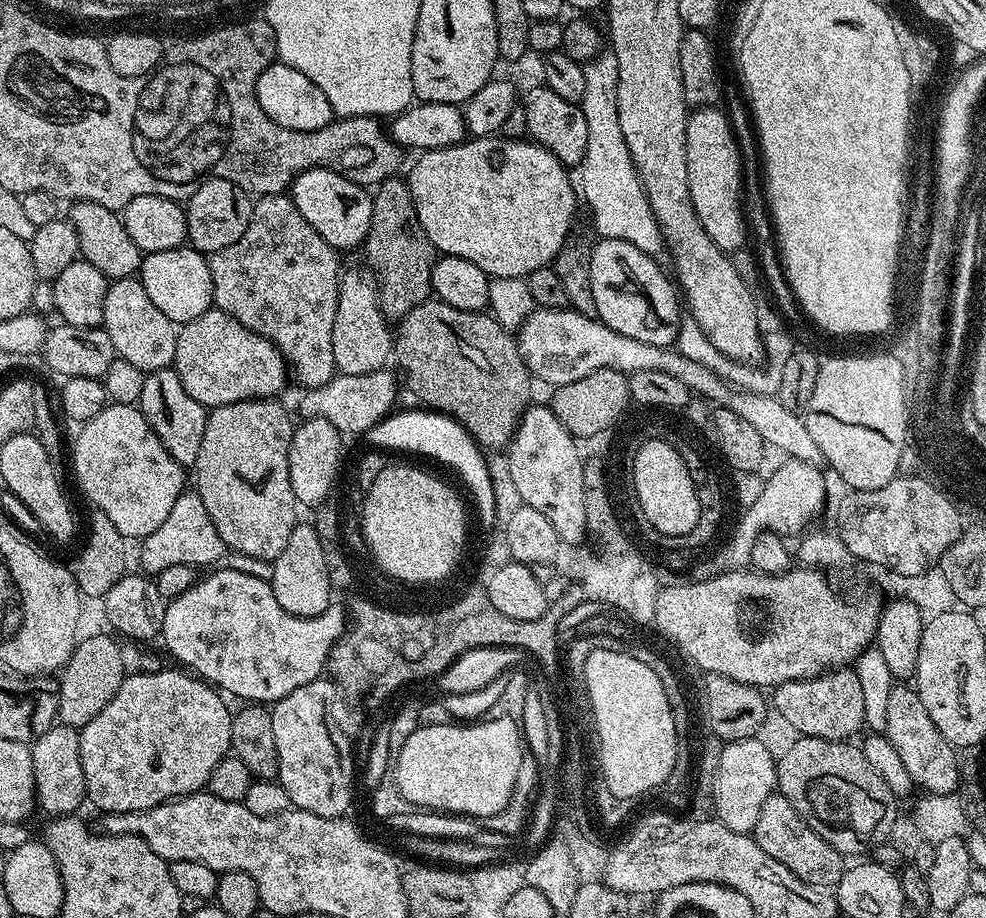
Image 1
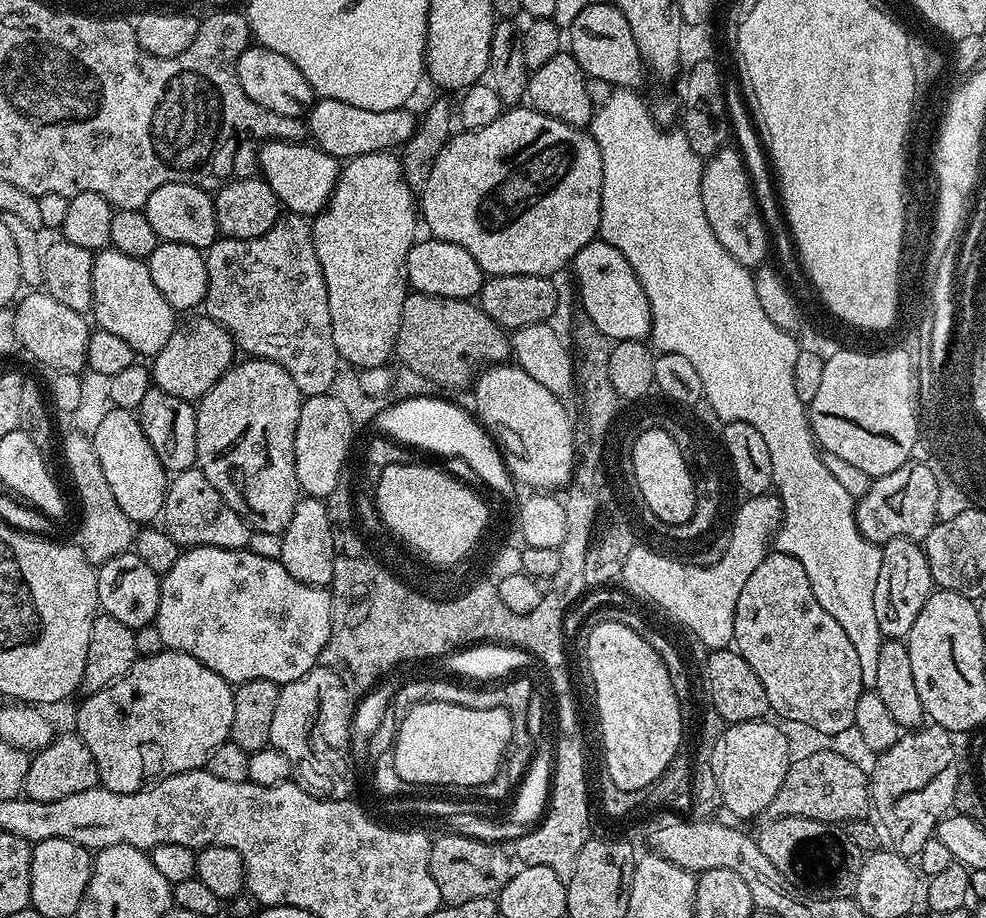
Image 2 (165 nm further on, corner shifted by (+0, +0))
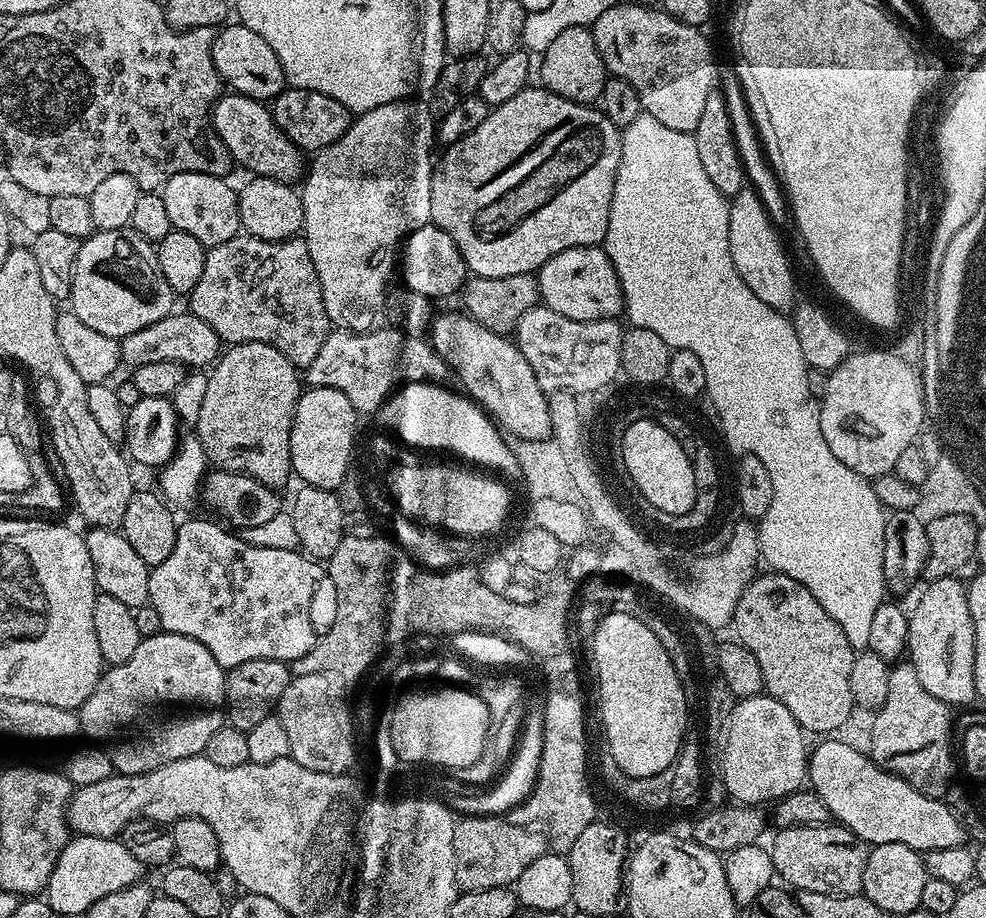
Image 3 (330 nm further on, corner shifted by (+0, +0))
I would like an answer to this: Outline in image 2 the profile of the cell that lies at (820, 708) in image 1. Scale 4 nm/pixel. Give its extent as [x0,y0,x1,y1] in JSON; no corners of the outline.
[732,550,866,735]

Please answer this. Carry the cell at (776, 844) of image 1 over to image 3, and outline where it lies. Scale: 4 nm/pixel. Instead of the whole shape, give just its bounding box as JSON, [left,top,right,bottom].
[770,823,869,896]

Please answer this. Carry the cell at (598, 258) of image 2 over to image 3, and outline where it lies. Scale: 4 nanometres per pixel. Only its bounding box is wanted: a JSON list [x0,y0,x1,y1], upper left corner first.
[538,247,624,320]

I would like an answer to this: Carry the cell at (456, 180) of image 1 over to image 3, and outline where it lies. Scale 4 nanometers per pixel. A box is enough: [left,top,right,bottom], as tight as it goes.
[431,86,622,278]

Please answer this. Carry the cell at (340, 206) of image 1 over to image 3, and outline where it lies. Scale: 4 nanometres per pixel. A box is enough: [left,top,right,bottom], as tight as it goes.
[210,94,301,182]

